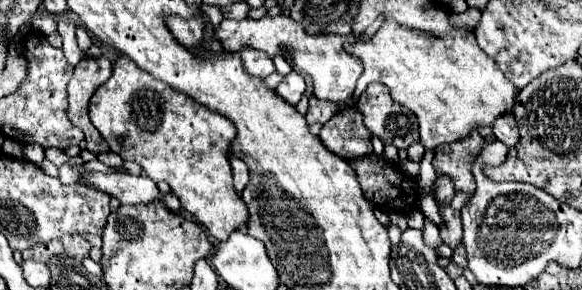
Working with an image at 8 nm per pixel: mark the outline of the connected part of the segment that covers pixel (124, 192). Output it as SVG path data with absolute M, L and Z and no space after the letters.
M89 173L85 177L79 179L79 183L91 183L95 185L99 191L109 193L111 197L117 197L121 201L121 205L149 205L149 203L163 203L169 211L173 213L181 213L181 205L179 199L173 193L161 193L155 185L155 181L151 181L145 175L121 175L121 173L111 173L111 175L103 175L103 173Z

